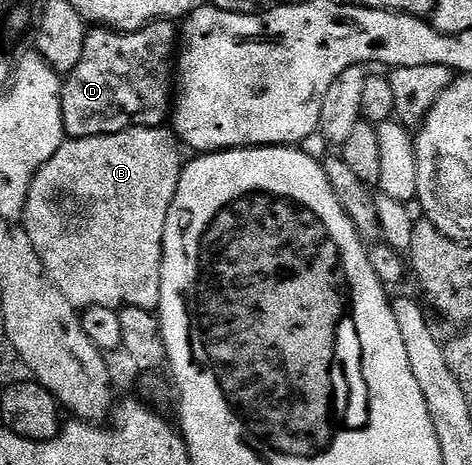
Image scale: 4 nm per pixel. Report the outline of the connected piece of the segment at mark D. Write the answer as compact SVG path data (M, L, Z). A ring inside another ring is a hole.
M171 19L156 20L153 24L147 24L146 27L138 29L136 32L118 32L103 26L96 26L91 29L86 38L86 47L82 49L82 59L79 60L78 66L67 73L60 90L60 101L62 102L62 122L64 123L65 137L81 140L91 136L109 136L125 132L127 128L159 128L169 119L170 105L174 100L174 53L178 48L178 28L176 28Z

